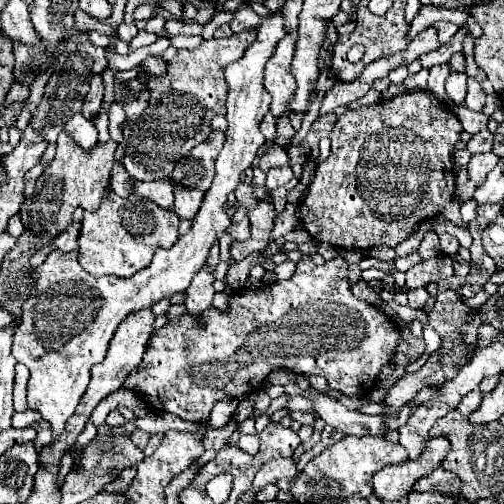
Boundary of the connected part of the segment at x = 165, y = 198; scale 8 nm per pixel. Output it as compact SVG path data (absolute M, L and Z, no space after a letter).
M154 180L154 182L136 182L134 186L134 194L152 198L158 206L164 208L172 208L174 202L174 194L172 194L172 184L166 180Z

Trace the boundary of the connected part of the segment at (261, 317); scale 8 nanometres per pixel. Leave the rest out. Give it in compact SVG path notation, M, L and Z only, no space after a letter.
M302 256L292 278L256 290L238 290L224 312L206 310L204 330L194 326L190 314L176 324L166 324L152 336L150 348L124 388L140 392L152 410L204 424L218 400L258 390L274 368L324 376L330 388L346 396L368 394L380 368L394 358L398 342L396 324L350 292L348 264L340 256L322 266Z

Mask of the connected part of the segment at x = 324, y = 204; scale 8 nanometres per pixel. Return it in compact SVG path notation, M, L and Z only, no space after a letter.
M404 92L404 94L398 94L390 100L384 100L380 104L374 104L374 106L362 106L358 110L350 110L346 114L342 114L338 118L338 126L332 130L330 134L330 140L332 140L332 152L330 156L318 164L316 168L316 174L314 174L314 180L312 184L308 186L308 192L306 196L302 198L302 202L298 204L300 208L300 220L302 220L302 226L308 230L308 234L314 238L314 240L320 240L320 242L328 242L332 246L338 246L338 248L348 248L348 250L370 250L374 246L396 246L398 242L402 242L410 232L412 228L418 224L418 222L424 222L424 220L430 220L432 216L440 214L442 208L454 198L454 190L456 190L456 178L454 178L454 162L452 162L452 152L454 152L454 144L460 140L460 134L462 132L462 124L460 120L456 118L456 114L440 100L436 100L430 92Z

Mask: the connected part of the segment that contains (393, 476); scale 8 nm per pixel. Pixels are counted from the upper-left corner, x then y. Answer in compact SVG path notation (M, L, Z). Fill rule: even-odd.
M432 438L426 446L426 452L416 460L408 460L402 466L384 466L374 474L374 496L382 502L396 502L410 494L414 482L426 474L430 474L436 466L442 464L450 450L450 442L446 438Z

